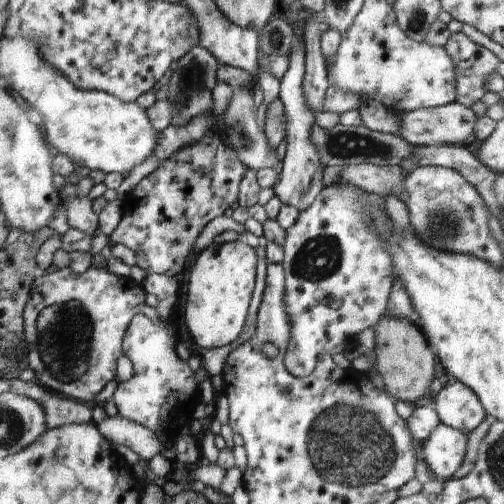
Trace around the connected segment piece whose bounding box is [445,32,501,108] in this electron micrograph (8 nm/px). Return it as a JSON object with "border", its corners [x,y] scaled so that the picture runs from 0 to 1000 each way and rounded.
{"border":[[[915,63],[897,65],[883,89],[903,129],[903,202],[935,214],[962,188],[962,159],[986,141],[994,121],[964,95],[937,83]]]}

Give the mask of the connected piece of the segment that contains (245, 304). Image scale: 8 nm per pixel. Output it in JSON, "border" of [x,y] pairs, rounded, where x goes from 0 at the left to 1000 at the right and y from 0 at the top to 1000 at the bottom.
{"border":[[[486,476],[448,484],[421,482],[385,520],[369,591],[373,653],[387,683],[407,692],[462,683],[488,643],[506,571],[510,504]]]}

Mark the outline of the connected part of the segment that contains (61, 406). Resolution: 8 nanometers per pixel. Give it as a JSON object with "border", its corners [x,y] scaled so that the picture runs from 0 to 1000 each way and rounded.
{"border":[[[97,776],[79,798],[91,815],[93,849],[107,851],[145,839],[185,837],[185,810],[175,810],[163,798],[151,798],[129,784]]]}

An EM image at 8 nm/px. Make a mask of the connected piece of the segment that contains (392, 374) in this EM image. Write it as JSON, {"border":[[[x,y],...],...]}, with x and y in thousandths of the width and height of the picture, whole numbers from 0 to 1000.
{"border":[[[770,623],[740,649],[746,659],[744,702],[744,732],[758,744],[762,752],[764,778],[774,790],[786,790],[802,800],[825,806],[841,796],[847,796],[853,780],[853,764],[857,762],[865,734],[865,714],[869,710],[853,696],[853,683],[845,667],[833,651],[806,631],[780,631]]]}

